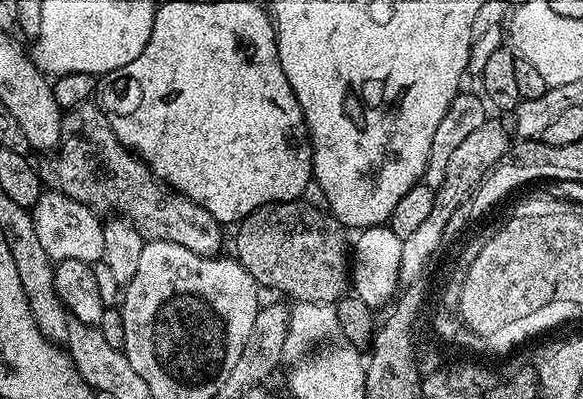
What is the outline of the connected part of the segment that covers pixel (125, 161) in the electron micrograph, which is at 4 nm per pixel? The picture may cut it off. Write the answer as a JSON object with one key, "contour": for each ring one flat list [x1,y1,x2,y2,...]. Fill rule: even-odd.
{"contour":[[95,100,84,101,64,113,60,144,45,157,48,158,44,162,39,162,38,172,41,182,51,192,66,195,97,214,123,217,148,241,178,243,178,247,186,247,186,251,194,251,194,255,199,257,215,257,223,250,220,249,224,245,225,226,222,222,214,219,214,215,210,215,206,207,198,207,198,203,155,177,147,163,139,160,136,154,127,149,114,135,106,115]]}

